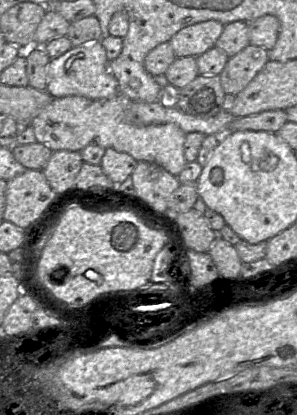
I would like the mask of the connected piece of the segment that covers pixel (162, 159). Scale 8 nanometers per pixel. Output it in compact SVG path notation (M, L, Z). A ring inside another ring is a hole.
M117 94L104 100L92 100L81 96L53 99L31 122L36 141L51 151L68 150L80 152L89 144L113 148L132 156L137 162L156 163L174 176L178 176L187 161L184 157L186 133L175 124L134 125L128 121L128 107L132 103L127 97Z

